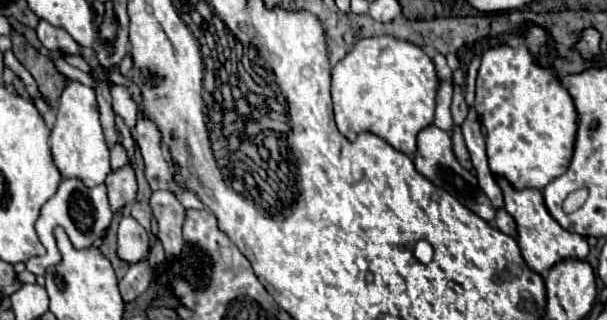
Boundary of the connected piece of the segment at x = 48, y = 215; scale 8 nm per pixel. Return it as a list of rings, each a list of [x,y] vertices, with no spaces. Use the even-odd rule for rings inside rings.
[[[64,179],[58,185],[58,191],[54,193],[54,197],[42,207],[40,219],[38,219],[38,235],[42,239],[42,245],[46,247],[46,255],[44,257],[30,257],[24,265],[28,271],[32,271],[34,275],[42,275],[44,269],[48,265],[56,265],[56,261],[60,261],[60,253],[56,249],[56,239],[52,237],[54,227],[64,227],[70,241],[82,249],[82,247],[90,247],[94,245],[96,237],[100,237],[102,229],[110,227],[112,221],[112,211],[108,209],[108,197],[106,197],[106,187],[104,185],[96,185],[94,189],[86,187],[82,181],[76,179]]]

